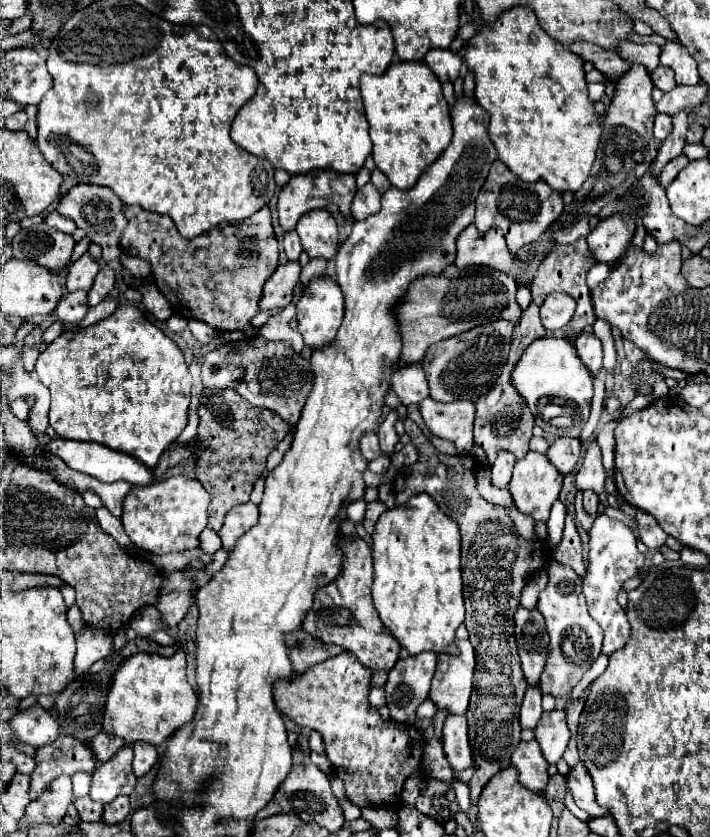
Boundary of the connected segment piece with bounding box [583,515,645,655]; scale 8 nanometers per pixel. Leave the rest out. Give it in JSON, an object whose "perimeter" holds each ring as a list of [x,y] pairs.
{"perimeter":[[[597,515],[591,531],[589,531],[589,559],[587,559],[587,573],[583,577],[583,595],[587,599],[589,615],[601,625],[605,639],[603,639],[603,655],[611,655],[613,651],[625,647],[631,635],[631,627],[627,623],[623,607],[617,603],[617,593],[629,577],[635,577],[645,563],[645,555],[637,551],[633,531],[617,519],[607,515]]]}

